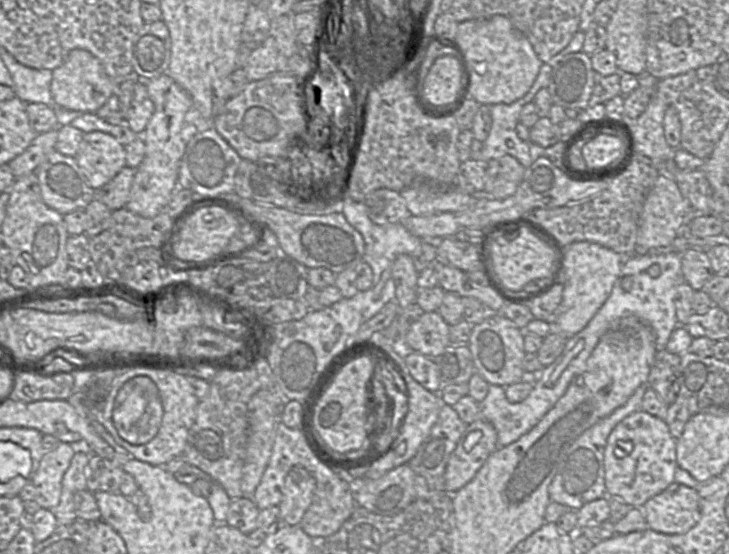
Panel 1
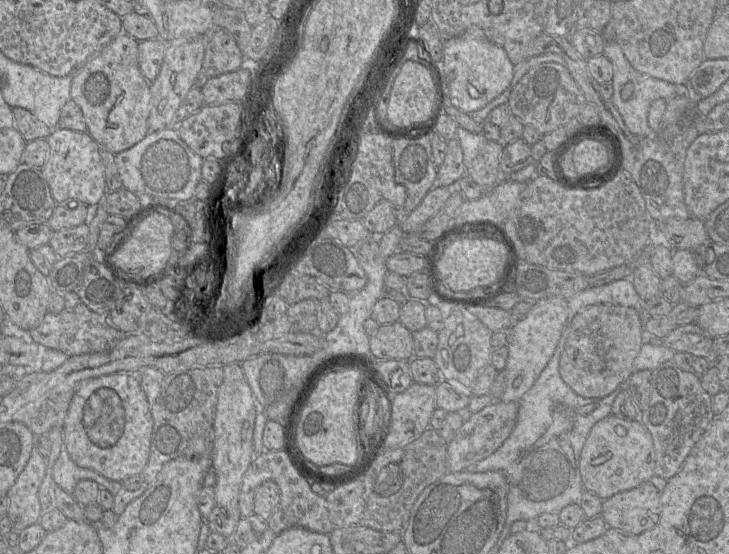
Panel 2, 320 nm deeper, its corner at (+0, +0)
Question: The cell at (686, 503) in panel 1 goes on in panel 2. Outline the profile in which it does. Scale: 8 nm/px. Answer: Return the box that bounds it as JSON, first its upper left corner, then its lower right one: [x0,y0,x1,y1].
[601,481,661,535]

